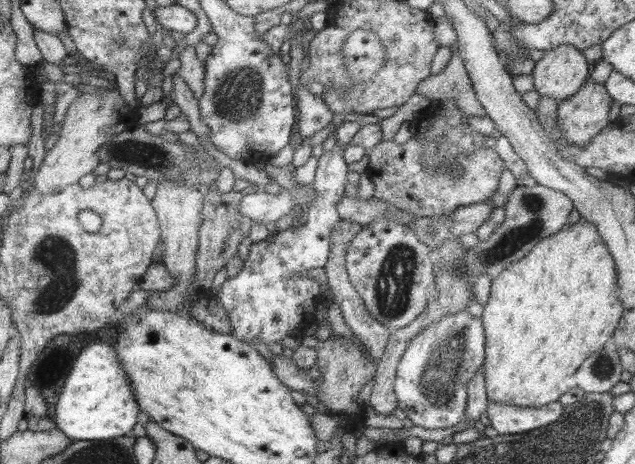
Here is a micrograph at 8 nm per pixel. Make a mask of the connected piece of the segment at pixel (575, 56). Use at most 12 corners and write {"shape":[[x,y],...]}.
{"shape":[[573,44],[546,51],[531,76],[560,103],[585,86],[590,64]]}

